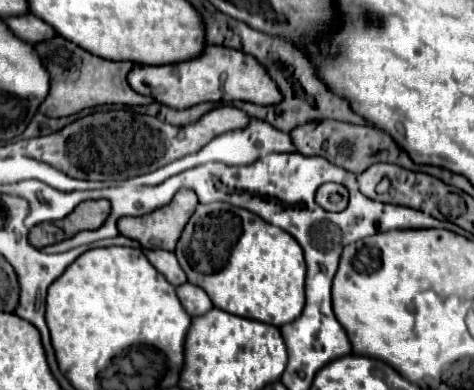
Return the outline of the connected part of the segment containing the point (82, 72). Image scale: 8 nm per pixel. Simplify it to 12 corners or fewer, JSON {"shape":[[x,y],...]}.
{"shape":[[62,36],[34,44],[50,72],[50,118],[100,104],[152,102],[130,90],[132,62]]}

